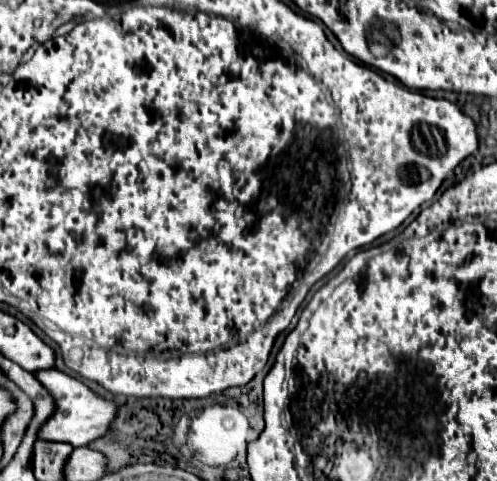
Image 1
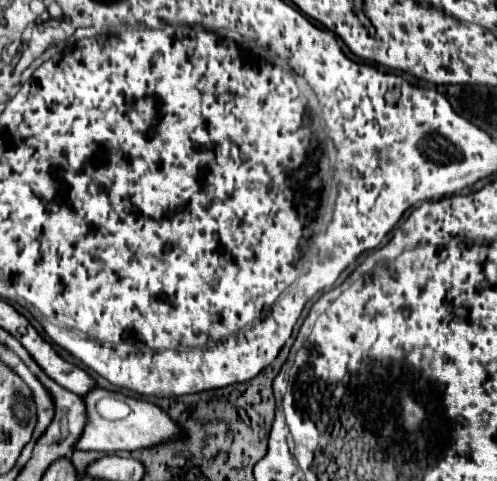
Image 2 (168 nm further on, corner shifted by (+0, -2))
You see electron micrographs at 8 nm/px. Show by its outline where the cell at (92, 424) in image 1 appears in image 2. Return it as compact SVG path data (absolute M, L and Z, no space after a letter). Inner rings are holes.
M93 388L89 394L81 396L87 408L87 424L85 424L85 432L81 434L81 440L77 440L77 450L99 450L99 452L117 452L117 450L139 450L139 448L149 448L155 444L161 444L165 440L171 440L175 436L181 436L177 424L155 404L151 402L143 402L131 396L121 396L123 402L129 404L131 414L123 420L105 420L97 414L95 410L95 402L101 400L103 396L111 396L109 390L103 388Z

